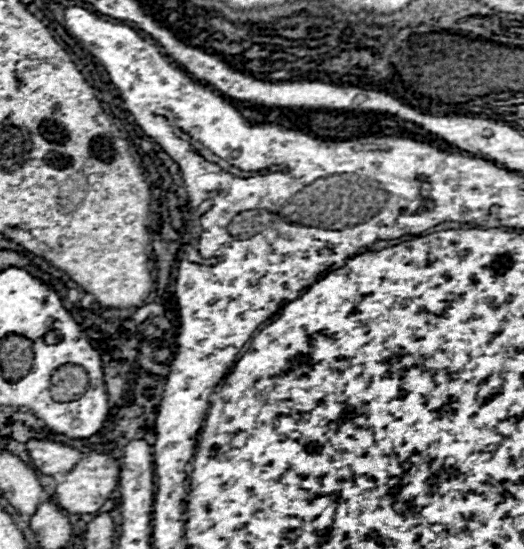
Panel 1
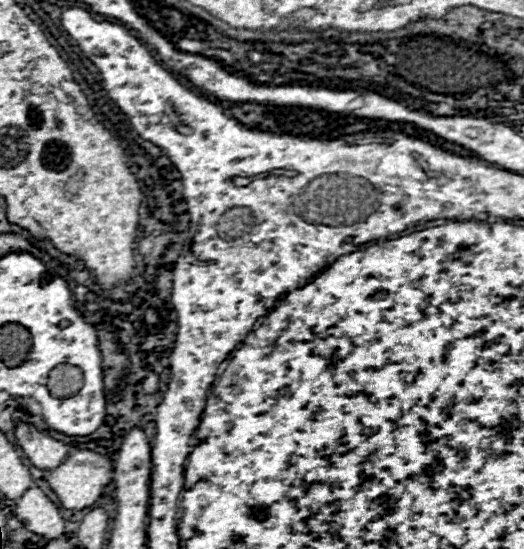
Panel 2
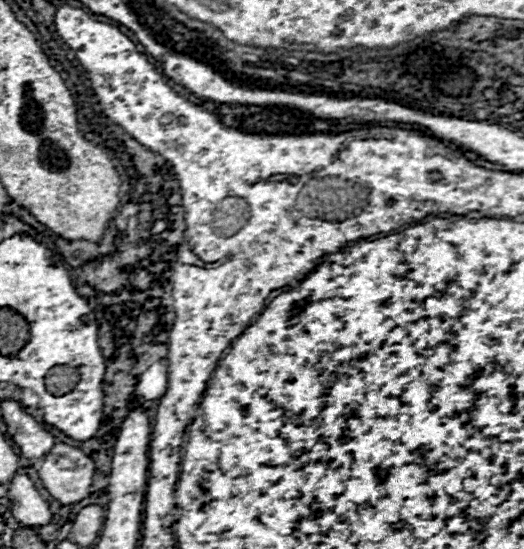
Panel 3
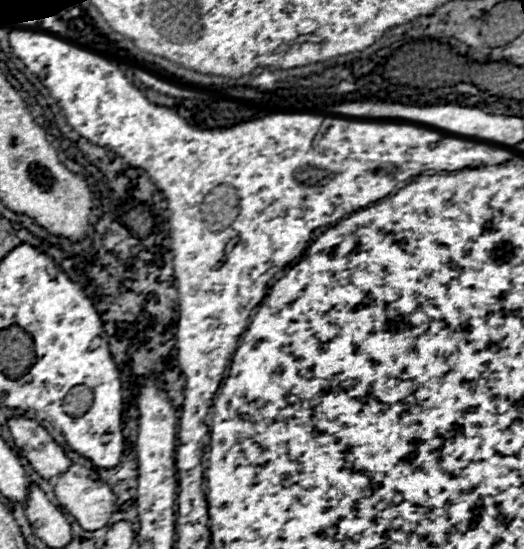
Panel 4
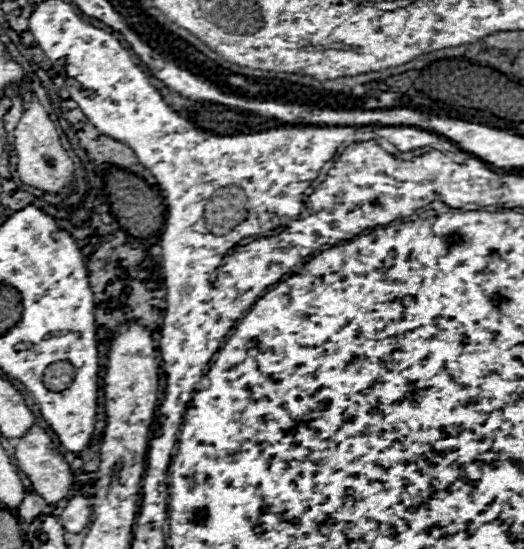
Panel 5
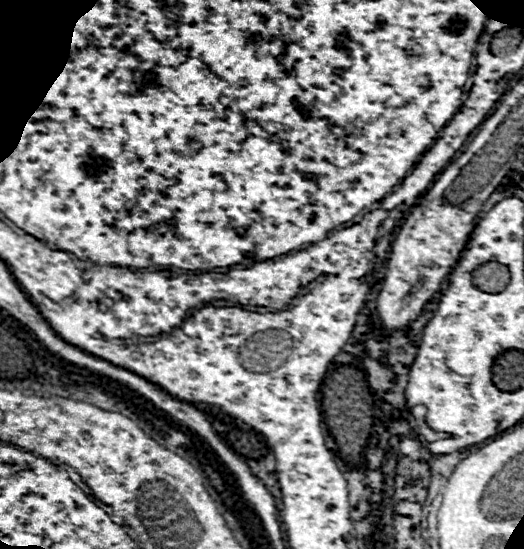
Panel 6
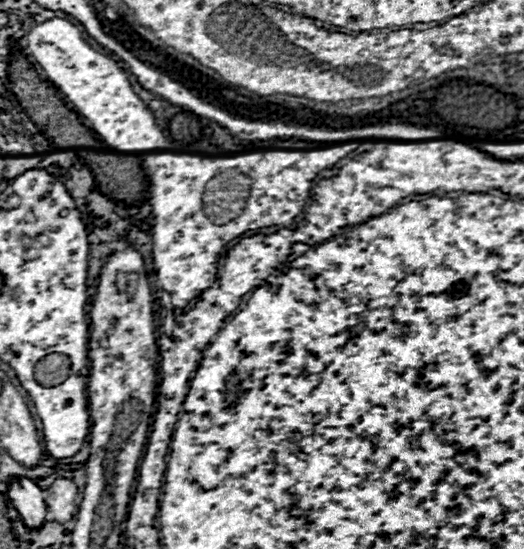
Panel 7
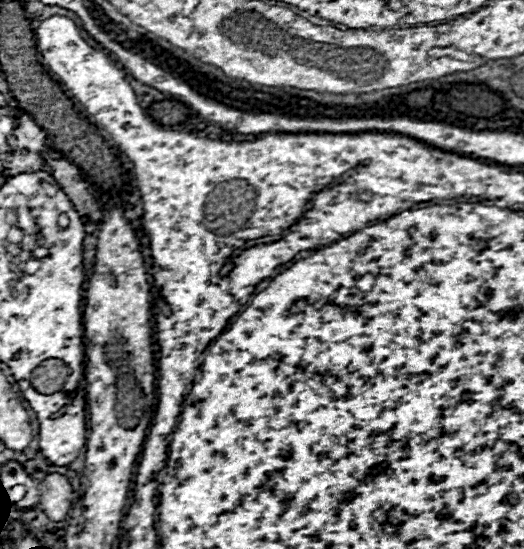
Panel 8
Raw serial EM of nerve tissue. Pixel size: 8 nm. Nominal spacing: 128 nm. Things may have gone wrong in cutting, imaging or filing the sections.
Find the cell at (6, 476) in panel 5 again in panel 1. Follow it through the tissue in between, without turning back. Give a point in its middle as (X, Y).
(53, 531)

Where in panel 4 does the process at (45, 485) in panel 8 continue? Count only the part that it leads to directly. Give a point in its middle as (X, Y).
(121, 537)

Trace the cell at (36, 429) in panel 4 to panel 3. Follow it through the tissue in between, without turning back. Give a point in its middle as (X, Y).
(34, 442)

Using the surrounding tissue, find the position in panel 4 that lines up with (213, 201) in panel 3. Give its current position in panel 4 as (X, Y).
(205, 199)

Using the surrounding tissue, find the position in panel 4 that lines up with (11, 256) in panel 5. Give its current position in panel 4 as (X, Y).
(13, 284)

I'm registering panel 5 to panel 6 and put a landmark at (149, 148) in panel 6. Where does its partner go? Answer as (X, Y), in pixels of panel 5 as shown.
(420, 337)

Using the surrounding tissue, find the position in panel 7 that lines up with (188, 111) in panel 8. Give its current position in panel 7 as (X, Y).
(189, 122)

